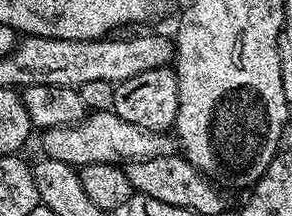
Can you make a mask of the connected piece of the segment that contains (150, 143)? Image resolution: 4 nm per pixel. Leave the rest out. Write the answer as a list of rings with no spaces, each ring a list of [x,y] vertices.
[[[114,110],[93,111],[69,127],[48,127],[42,132],[43,152],[48,159],[56,159],[73,168],[88,167],[94,163],[126,165],[137,159],[156,159],[162,155],[174,155],[177,143],[170,134],[162,131],[143,131],[129,121],[121,121]]]

